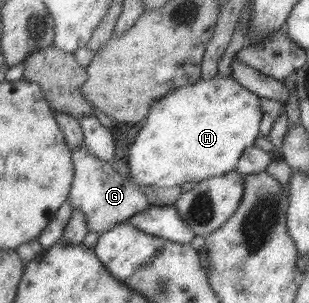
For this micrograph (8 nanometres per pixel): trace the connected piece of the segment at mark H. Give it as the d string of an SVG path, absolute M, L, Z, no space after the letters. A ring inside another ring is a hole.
M216 74L212 79L200 78L190 87L176 89L164 99L156 101L148 113L146 125L140 129L138 137L134 137L126 159L129 165L128 177L141 188L154 185L156 187L181 186L188 181L202 181L212 177L220 177L237 168L240 156L247 147L254 146L256 137L260 135L260 97L242 87L230 75L222 77Z

